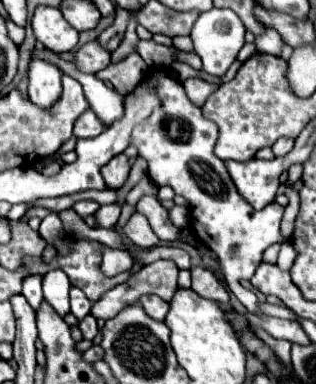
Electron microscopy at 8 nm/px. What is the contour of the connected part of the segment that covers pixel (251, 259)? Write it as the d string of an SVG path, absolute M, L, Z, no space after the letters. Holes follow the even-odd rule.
M150 69L148 75L138 83L136 89L148 89L158 95L160 105L152 111L152 115L134 127L130 145L138 149L138 155L148 161L150 179L162 187L170 185L176 195L182 195L190 201L192 207L192 231L198 235L196 239L210 249L214 249L222 261L222 271L226 283L250 279L262 261L262 253L272 243L282 243L284 237L280 233L280 221L284 215L284 207L276 201L256 211L236 195L236 187L232 187L230 175L226 175L224 161L214 155L214 145L218 139L218 129L212 121L208 121L200 107L196 107L182 83L162 69ZM178 121L182 127L180 139L168 137L168 125Z

